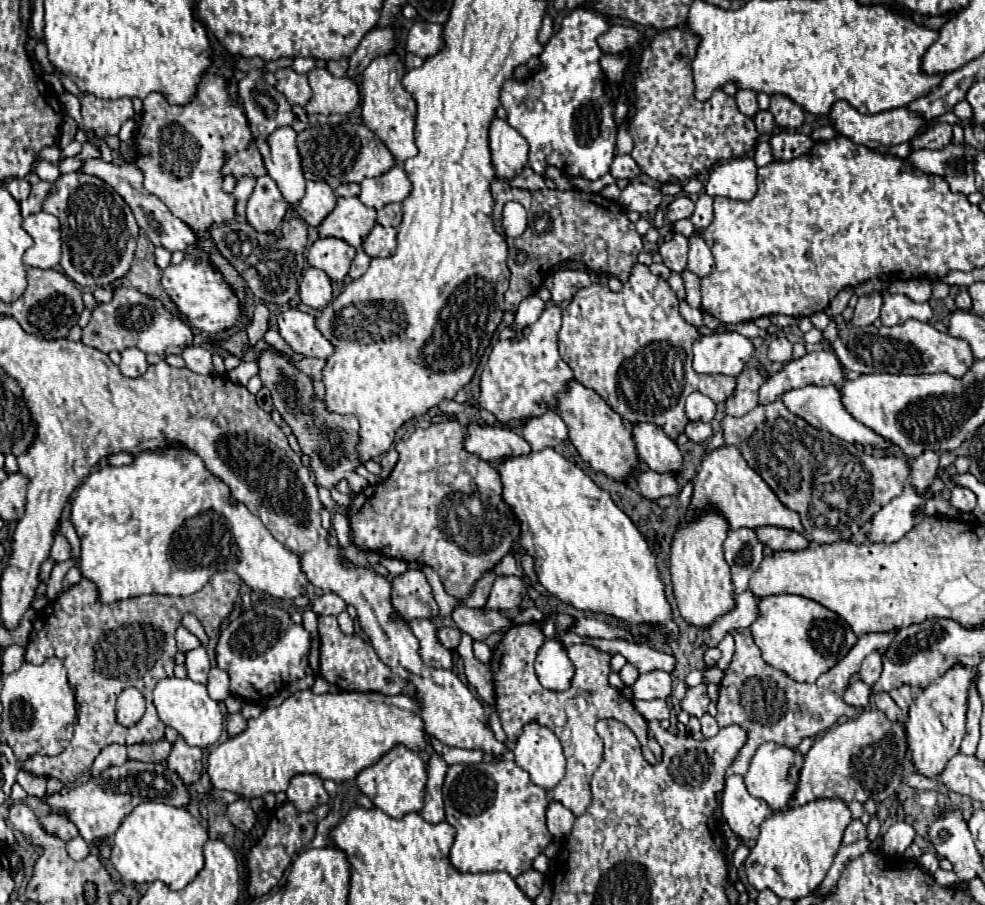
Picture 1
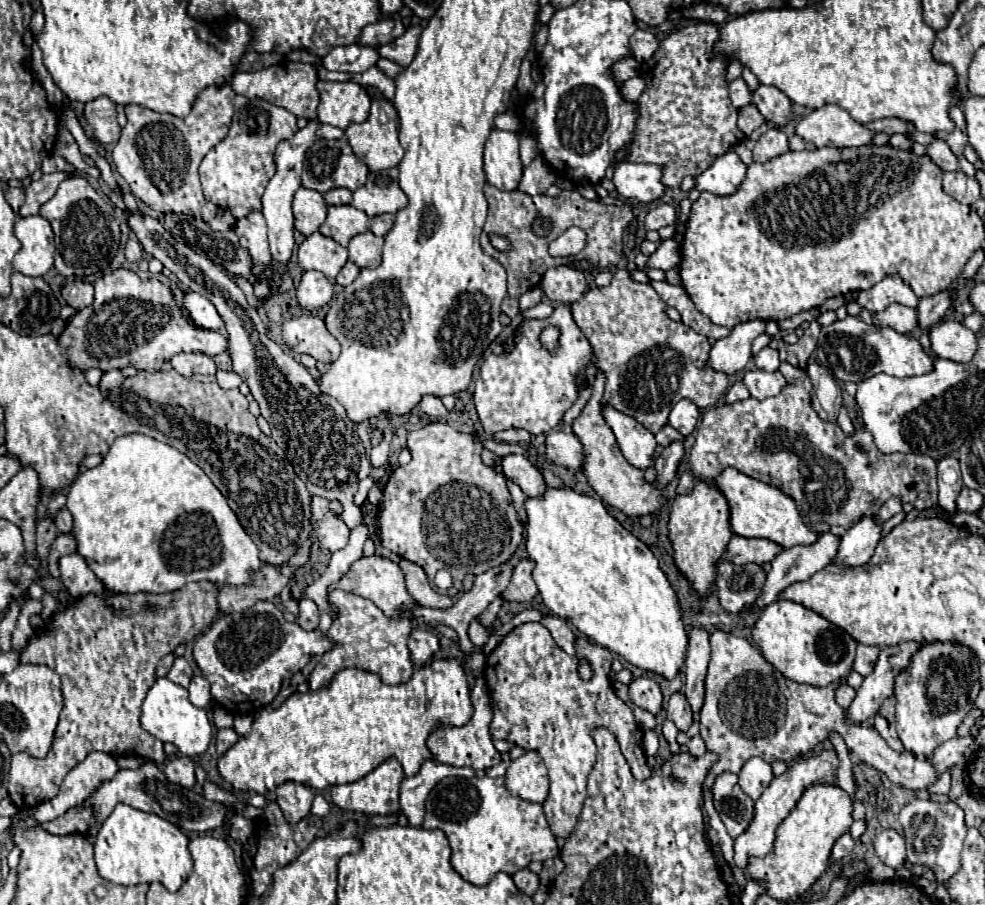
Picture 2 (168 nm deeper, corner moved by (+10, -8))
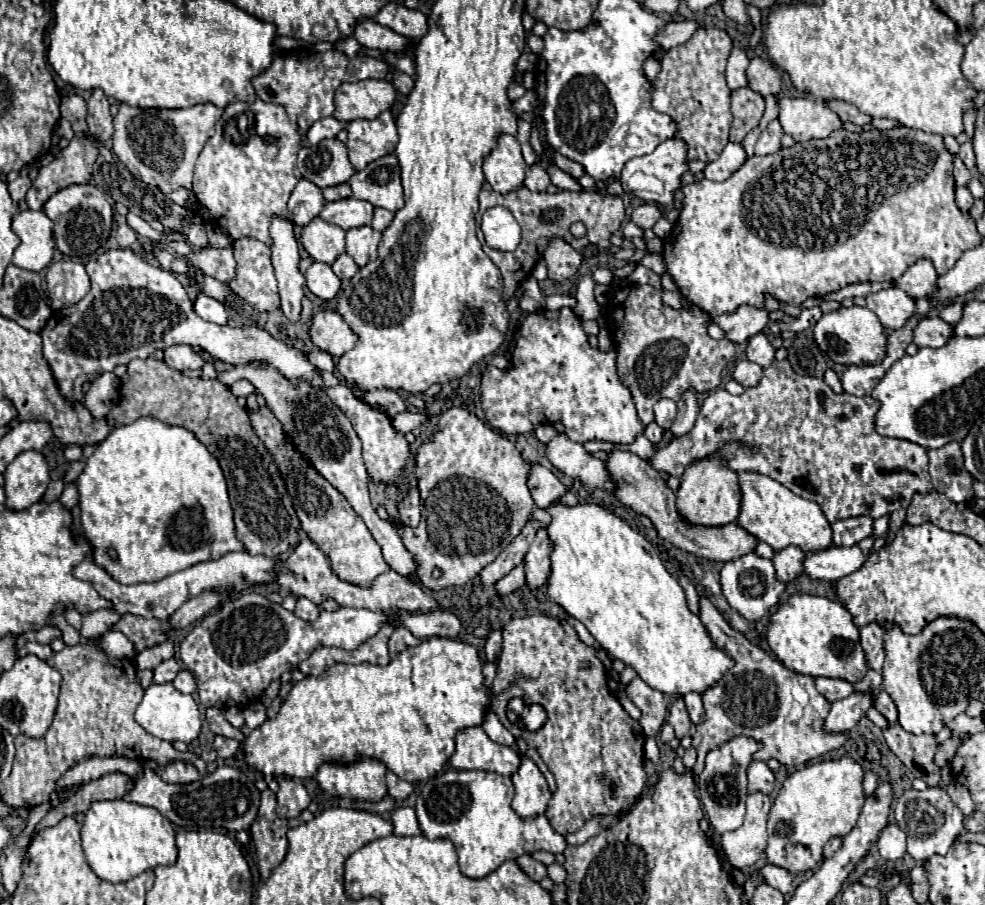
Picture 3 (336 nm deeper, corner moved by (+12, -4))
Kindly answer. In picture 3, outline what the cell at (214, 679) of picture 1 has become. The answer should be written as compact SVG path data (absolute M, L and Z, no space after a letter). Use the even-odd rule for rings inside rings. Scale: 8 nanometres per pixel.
M180 670L180 672L176 674L176 678L172 680L172 684L174 684L174 688L180 690L182 694L192 694L192 692L196 690L196 680L194 680L194 676L192 676L188 670Z

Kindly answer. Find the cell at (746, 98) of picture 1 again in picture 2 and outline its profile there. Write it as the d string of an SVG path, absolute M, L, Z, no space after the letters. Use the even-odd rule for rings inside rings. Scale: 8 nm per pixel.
M736 78L736 80L730 84L730 100L732 100L734 108L738 108L738 110L744 108L746 104L750 104L752 96L750 96L748 86L746 86L746 82L744 82L742 78Z

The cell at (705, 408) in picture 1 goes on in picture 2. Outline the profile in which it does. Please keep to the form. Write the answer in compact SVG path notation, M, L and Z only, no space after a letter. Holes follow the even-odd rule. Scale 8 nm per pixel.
M680 400L668 416L668 424L674 426L684 436L688 436L696 428L698 420L700 420L700 408L692 400Z

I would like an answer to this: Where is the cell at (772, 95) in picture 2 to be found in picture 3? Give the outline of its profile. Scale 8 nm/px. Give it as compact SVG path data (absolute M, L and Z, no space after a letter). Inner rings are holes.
M754 56L750 60L746 76L748 76L748 86L752 90L760 92L762 96L778 94L780 92L780 86L782 86L780 70L770 60L766 60L766 58Z

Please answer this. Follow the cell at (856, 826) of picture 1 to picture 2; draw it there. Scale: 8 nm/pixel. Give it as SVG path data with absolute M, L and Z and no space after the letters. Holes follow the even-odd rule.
M842 834L842 836L836 840L834 848L832 848L832 860L842 860L844 856L850 854L852 848L854 848L852 836L850 836L850 834Z

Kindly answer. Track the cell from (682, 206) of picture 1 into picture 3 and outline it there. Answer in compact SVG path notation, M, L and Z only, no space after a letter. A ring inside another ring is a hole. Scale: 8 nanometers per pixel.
M642 204L642 206L634 208L630 220L632 220L638 228L648 230L648 228L652 228L652 226L656 224L656 220L658 220L660 216L662 216L662 212L660 212L660 208L658 208L656 204Z

